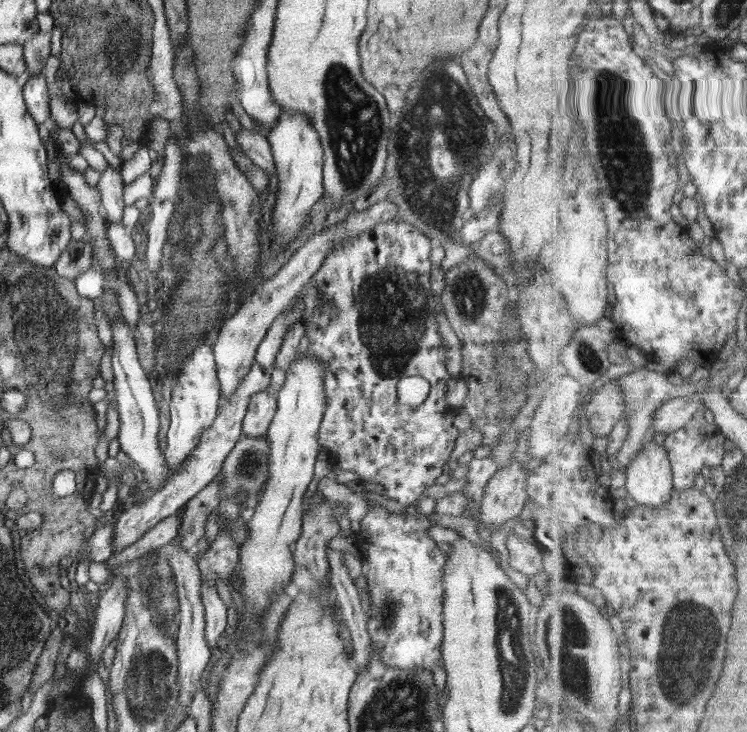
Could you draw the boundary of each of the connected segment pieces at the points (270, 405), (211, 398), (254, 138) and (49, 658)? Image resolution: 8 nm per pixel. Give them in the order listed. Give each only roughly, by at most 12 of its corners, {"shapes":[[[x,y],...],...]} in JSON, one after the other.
{"shapes":[[[253,394],[243,418],[251,437],[267,434],[277,394]],[[214,346],[185,359],[164,446],[173,471],[217,417]],[[240,126],[236,141],[252,162],[272,176],[277,168],[265,134]],[[64,623],[50,636],[35,664],[28,691],[36,693],[54,677]]]}

